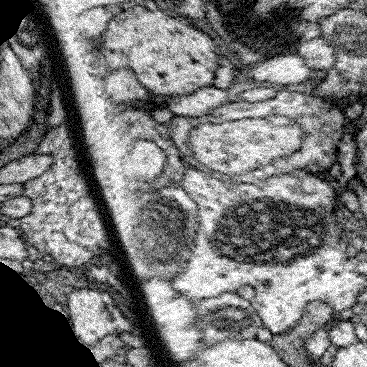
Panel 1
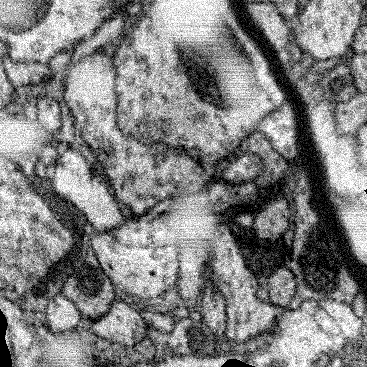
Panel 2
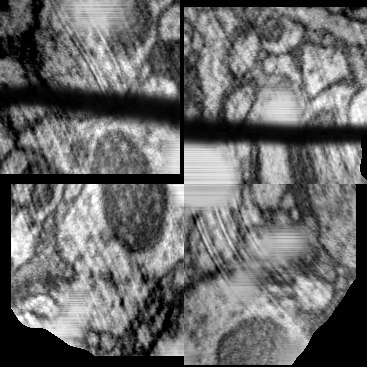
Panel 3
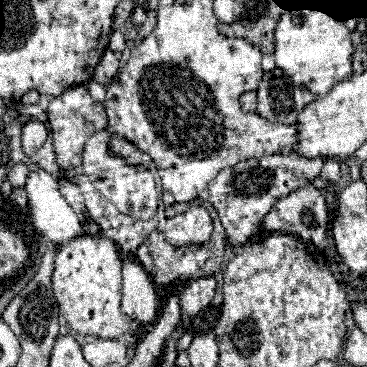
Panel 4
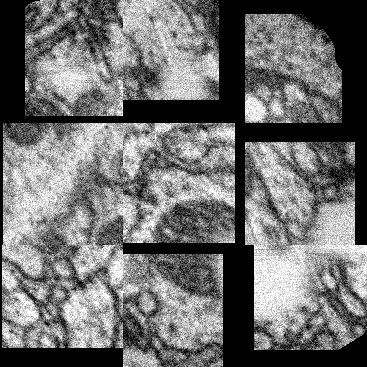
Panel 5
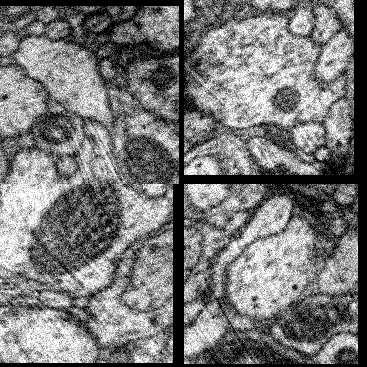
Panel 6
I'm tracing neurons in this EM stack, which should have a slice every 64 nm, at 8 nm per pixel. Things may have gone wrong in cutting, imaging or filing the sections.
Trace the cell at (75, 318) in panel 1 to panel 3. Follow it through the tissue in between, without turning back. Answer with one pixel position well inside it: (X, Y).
(3, 77)

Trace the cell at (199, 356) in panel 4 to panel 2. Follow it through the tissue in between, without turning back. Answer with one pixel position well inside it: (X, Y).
(283, 286)

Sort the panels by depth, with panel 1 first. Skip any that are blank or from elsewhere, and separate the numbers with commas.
1, 6, 4, 5, 3, 2

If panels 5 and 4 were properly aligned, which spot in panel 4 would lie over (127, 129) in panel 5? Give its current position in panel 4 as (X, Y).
(172, 247)

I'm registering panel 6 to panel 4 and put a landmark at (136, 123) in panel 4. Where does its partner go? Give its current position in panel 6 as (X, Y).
(98, 268)

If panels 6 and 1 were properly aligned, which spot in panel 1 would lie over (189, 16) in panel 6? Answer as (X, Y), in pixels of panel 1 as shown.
(80, 286)

